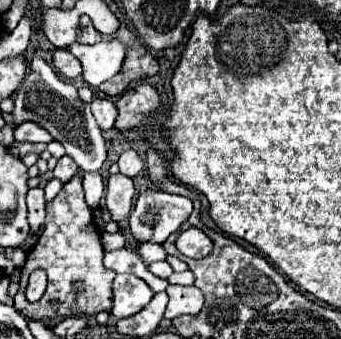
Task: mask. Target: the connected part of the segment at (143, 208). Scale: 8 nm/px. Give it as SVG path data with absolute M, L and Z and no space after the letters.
M147 189L137 197L137 203L129 217L129 227L135 239L163 243L173 231L187 221L193 211L193 203L187 197Z

